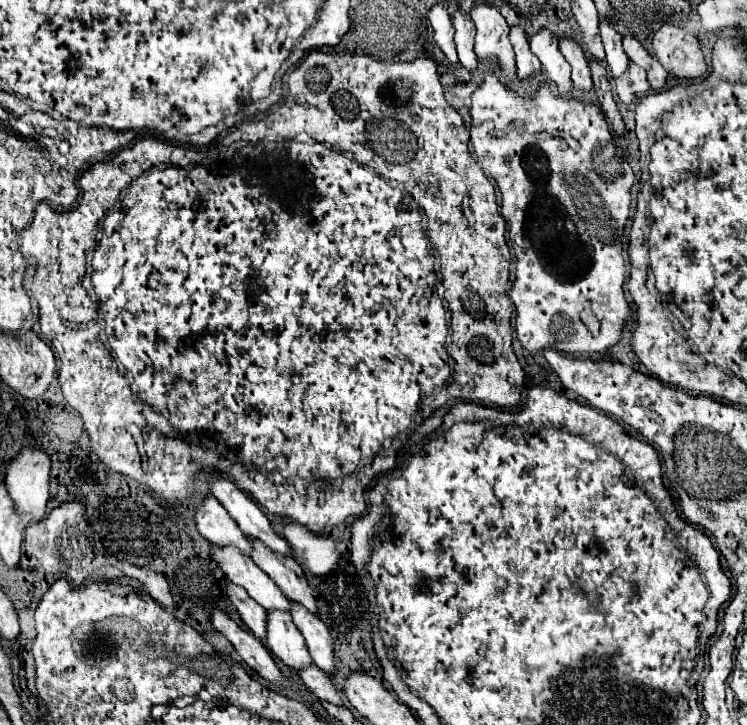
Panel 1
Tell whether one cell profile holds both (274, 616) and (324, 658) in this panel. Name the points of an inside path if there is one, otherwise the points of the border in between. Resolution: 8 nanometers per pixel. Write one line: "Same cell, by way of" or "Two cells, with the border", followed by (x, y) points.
Two cells, with the border (290, 613), (293, 623), (297, 626), (297, 629), (301, 631), (302, 636), (305, 638), (306, 648), (309, 650), (310, 656), (313, 658), (314, 664)

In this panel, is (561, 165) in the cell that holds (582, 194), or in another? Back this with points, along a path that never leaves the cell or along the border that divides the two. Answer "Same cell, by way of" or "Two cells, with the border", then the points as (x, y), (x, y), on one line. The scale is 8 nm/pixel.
Same cell, by way of (569, 179)

